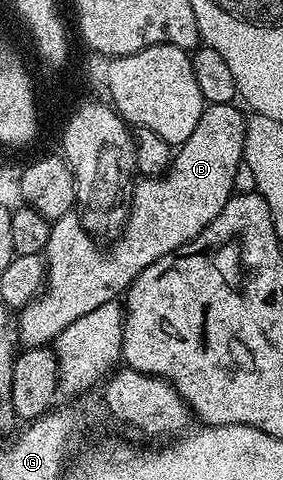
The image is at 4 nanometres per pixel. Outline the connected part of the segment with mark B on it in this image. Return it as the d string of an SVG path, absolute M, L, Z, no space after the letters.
M237 104L206 105L200 115L200 123L196 123L196 131L188 135L184 144L177 146L170 162L170 168L161 177L142 177L132 185L132 201L130 218L125 218L120 232L113 238L111 249L101 249L92 236L91 230L84 224L77 212L71 211L56 218L50 227L48 247L45 251L48 266L48 280L41 293L28 302L16 313L16 332L18 340L25 348L41 349L57 342L60 331L80 319L80 315L88 315L88 311L96 311L96 307L104 307L104 303L118 301L130 288L130 284L156 259L183 249L189 241L194 241L220 211L224 211L224 203L234 196L236 171L244 163L246 156L246 118L245 112L237 109Z

